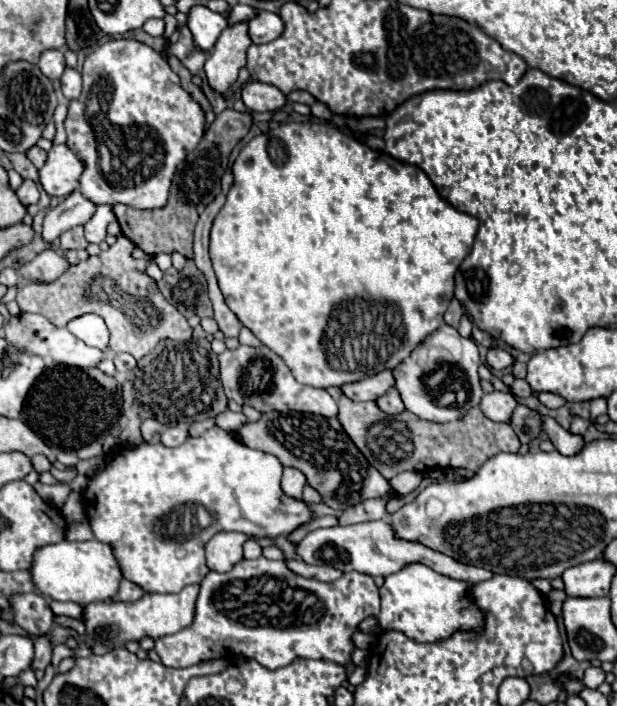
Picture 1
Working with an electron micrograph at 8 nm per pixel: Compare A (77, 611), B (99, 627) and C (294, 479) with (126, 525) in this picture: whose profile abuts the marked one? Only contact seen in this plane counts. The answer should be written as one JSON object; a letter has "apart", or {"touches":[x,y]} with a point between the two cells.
{"A":"apart","B":{"touches":[172,592]},"C":{"touches":[281,491]}}

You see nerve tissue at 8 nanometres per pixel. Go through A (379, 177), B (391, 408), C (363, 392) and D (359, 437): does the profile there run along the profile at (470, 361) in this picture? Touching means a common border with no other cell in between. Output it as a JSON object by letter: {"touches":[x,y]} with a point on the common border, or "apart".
{"A":{"touches":[417,345]},"B":{"touches":[400,397]},"C":{"touches":[392,378]},"D":{"touches":[435,421]}}

